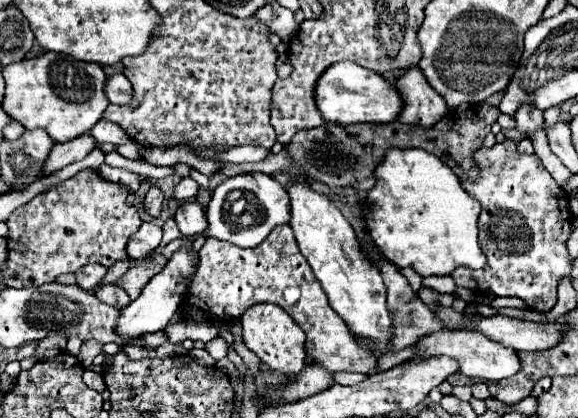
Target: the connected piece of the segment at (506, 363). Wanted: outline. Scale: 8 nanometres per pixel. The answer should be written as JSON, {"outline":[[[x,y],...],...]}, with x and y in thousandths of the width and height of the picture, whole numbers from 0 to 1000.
{"outline":[[[760,792],[749,801],[732,806],[721,821],[718,854],[753,854],[753,849],[773,849],[798,868],[798,892],[808,902],[829,902],[839,911],[867,911],[884,897],[891,897],[901,878],[894,844],[884,830],[870,830],[867,821],[856,821],[853,811],[843,811],[839,801],[829,801],[825,792]]]}

